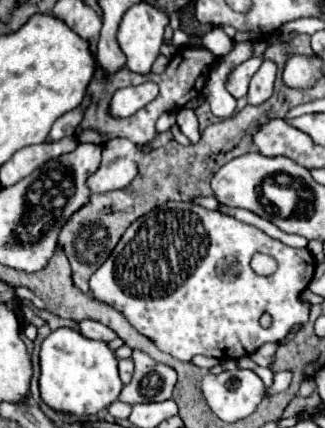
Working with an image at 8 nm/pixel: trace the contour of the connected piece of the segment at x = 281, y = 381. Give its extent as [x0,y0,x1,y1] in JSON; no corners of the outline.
[268,371,292,397]

